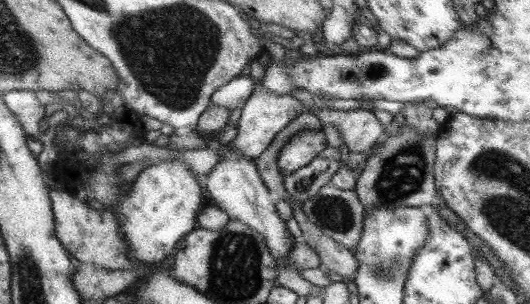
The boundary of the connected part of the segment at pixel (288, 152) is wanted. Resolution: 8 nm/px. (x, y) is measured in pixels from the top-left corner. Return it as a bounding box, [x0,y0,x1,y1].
[276,129,327,178]

